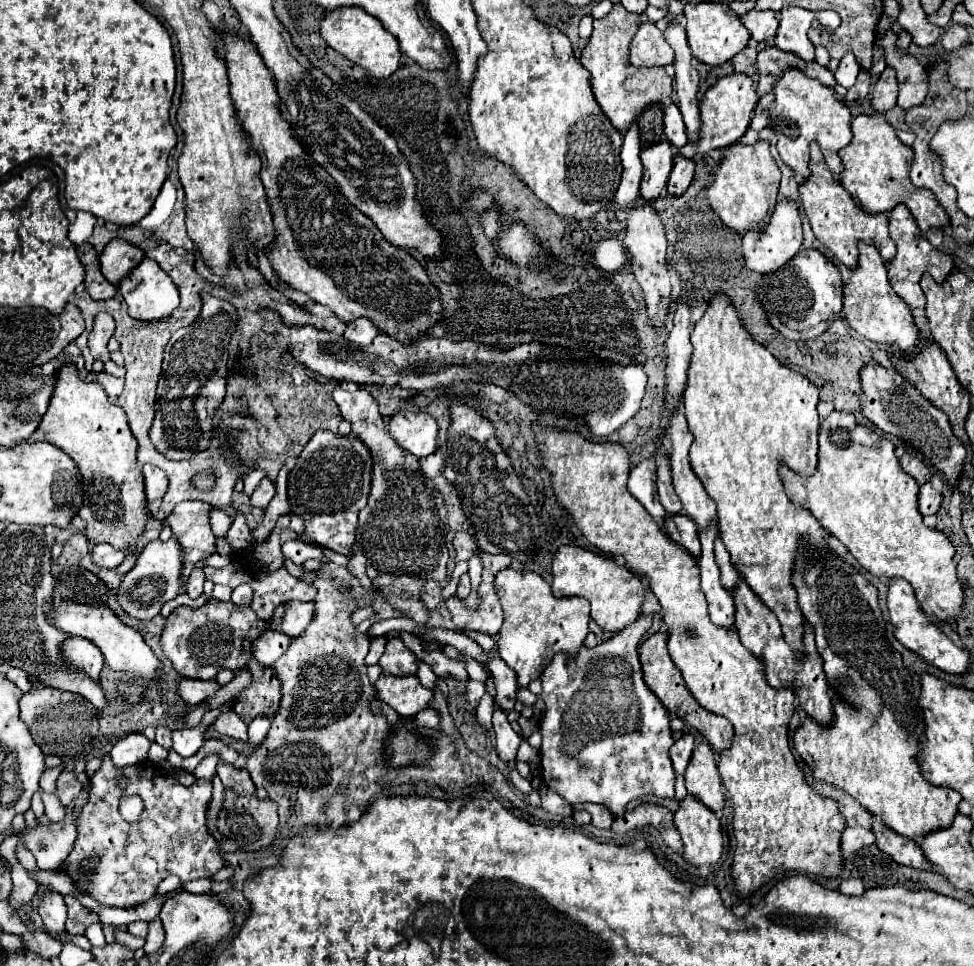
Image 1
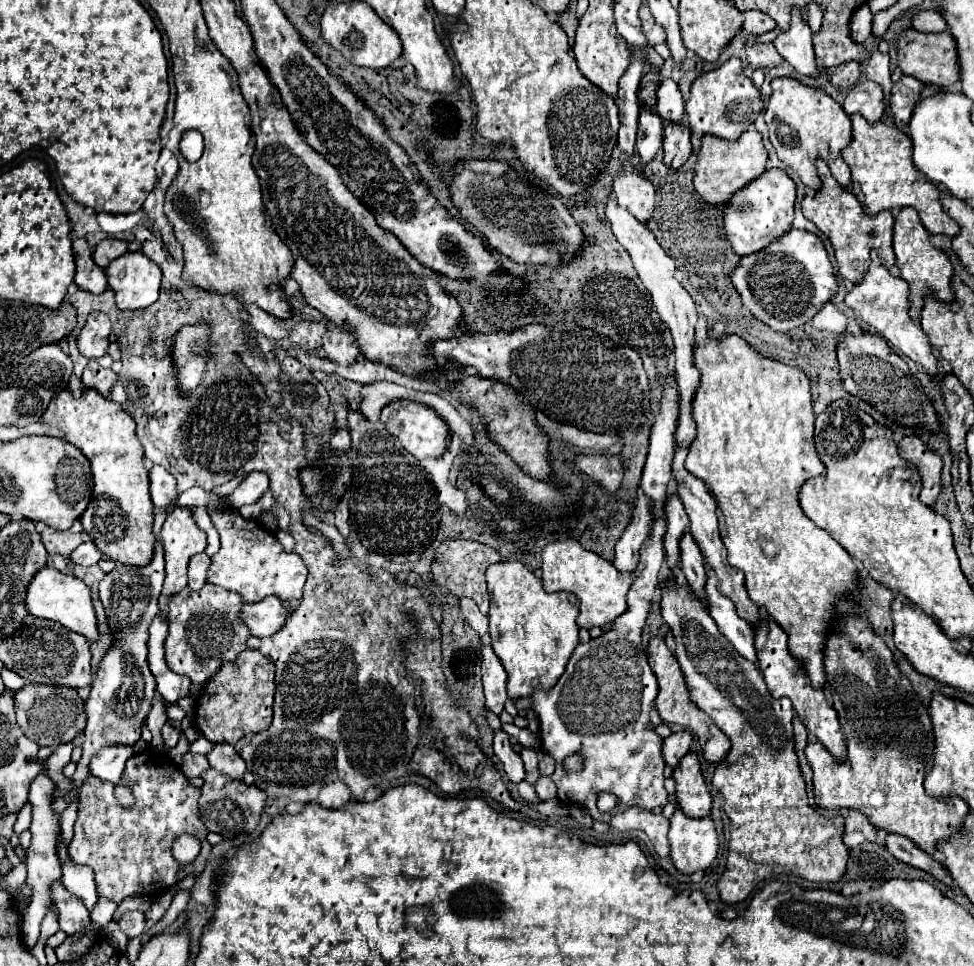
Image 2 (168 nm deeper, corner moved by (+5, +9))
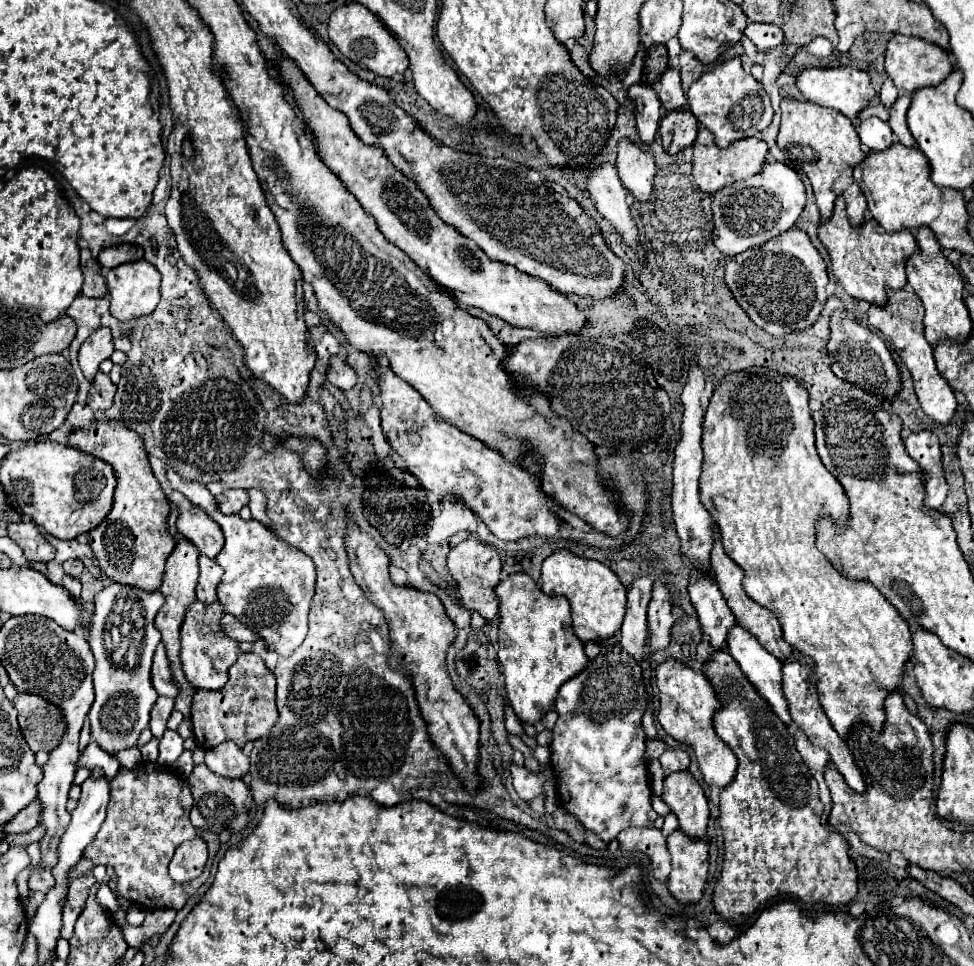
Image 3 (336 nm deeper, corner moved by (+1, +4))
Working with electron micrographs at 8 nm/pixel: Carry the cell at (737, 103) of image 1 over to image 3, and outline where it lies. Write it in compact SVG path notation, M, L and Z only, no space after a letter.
M740 58L726 60L714 70L700 76L688 90L688 102L690 112L704 128L708 128L714 134L714 142L720 148L726 148L740 138L756 136L758 132L770 126L774 116L766 90L756 78L752 78L752 74L744 72Z

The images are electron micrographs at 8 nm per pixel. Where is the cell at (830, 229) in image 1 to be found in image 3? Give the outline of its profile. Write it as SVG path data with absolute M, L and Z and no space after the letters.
M844 198L836 200L832 218L818 228L818 238L826 246L832 262L832 272L844 286L844 290L850 296L876 306L884 306L888 302L886 288L900 290L906 286L906 260L910 254L916 254L920 250L916 238L908 230L888 234L876 220L868 220L860 228L850 226Z

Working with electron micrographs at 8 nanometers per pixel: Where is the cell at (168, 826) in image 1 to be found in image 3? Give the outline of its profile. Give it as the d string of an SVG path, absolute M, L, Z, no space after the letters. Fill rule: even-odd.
M142 762L134 770L120 768L116 778L110 782L110 788L112 792L106 820L96 838L84 850L84 858L92 860L94 864L114 868L114 872L118 874L118 894L124 900L140 904L144 906L144 910L156 908L180 910L186 904L186 900L206 882L212 858L220 848L216 834L196 830L188 818L194 804L188 782L172 768L156 766L154 762ZM194 838L202 838L206 842L210 862L196 880L176 884L168 876L168 864L172 860L174 850L182 842Z

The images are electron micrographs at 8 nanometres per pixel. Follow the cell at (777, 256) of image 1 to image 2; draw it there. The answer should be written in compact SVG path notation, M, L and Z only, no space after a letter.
M780 169L764 171L764 175L760 175L742 191L738 191L724 207L724 231L732 249L740 257L752 255L768 247L768 243L772 243L774 239L780 239L784 233L788 233L788 229L792 229L794 219L794 199L796 185Z

